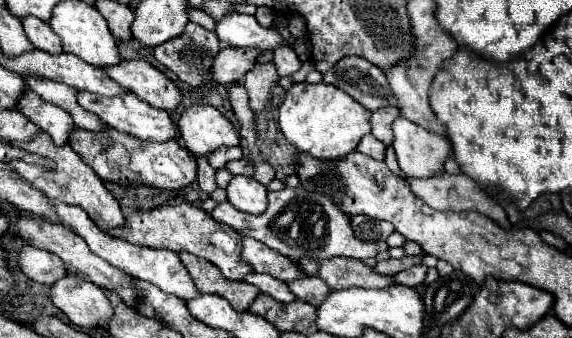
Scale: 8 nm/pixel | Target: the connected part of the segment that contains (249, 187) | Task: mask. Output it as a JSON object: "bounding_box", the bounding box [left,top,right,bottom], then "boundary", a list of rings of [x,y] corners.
{"bounding_box":[227,176,267,214],"boundary":[[[233,176],[227,190],[227,200],[241,212],[261,214],[267,208],[267,188],[251,176]]]}

